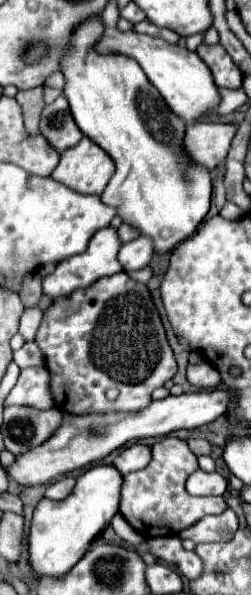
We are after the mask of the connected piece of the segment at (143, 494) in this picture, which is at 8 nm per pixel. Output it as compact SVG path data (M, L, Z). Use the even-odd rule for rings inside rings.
M165 437L151 447L151 461L145 469L125 475L121 487L121 515L129 525L143 537L177 535L179 531L191 527L205 515L219 515L227 509L223 496L196 497L185 491L187 477L199 469L197 457L191 453L185 441Z

